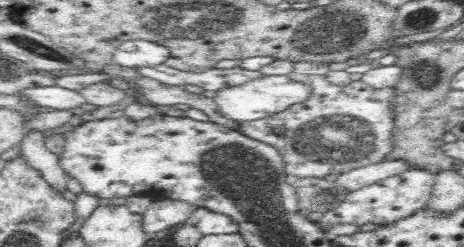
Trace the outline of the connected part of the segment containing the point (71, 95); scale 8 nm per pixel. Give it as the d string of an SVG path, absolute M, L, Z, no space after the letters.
M57 85L26 88L17 92L17 94L19 93L39 107L50 110L71 110L71 108L81 107L86 103L84 96L81 96L79 91L65 89Z

